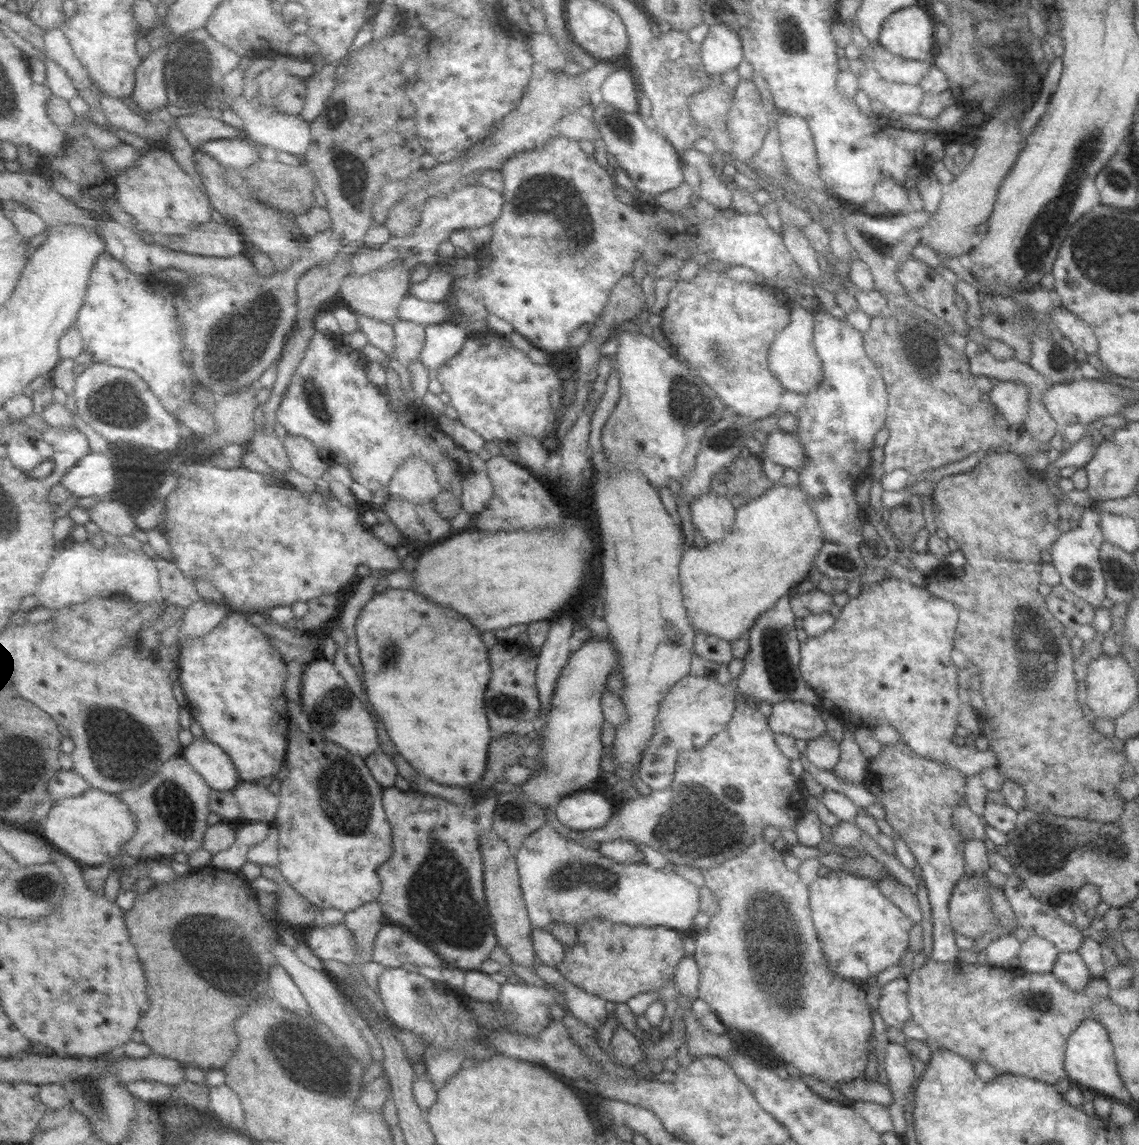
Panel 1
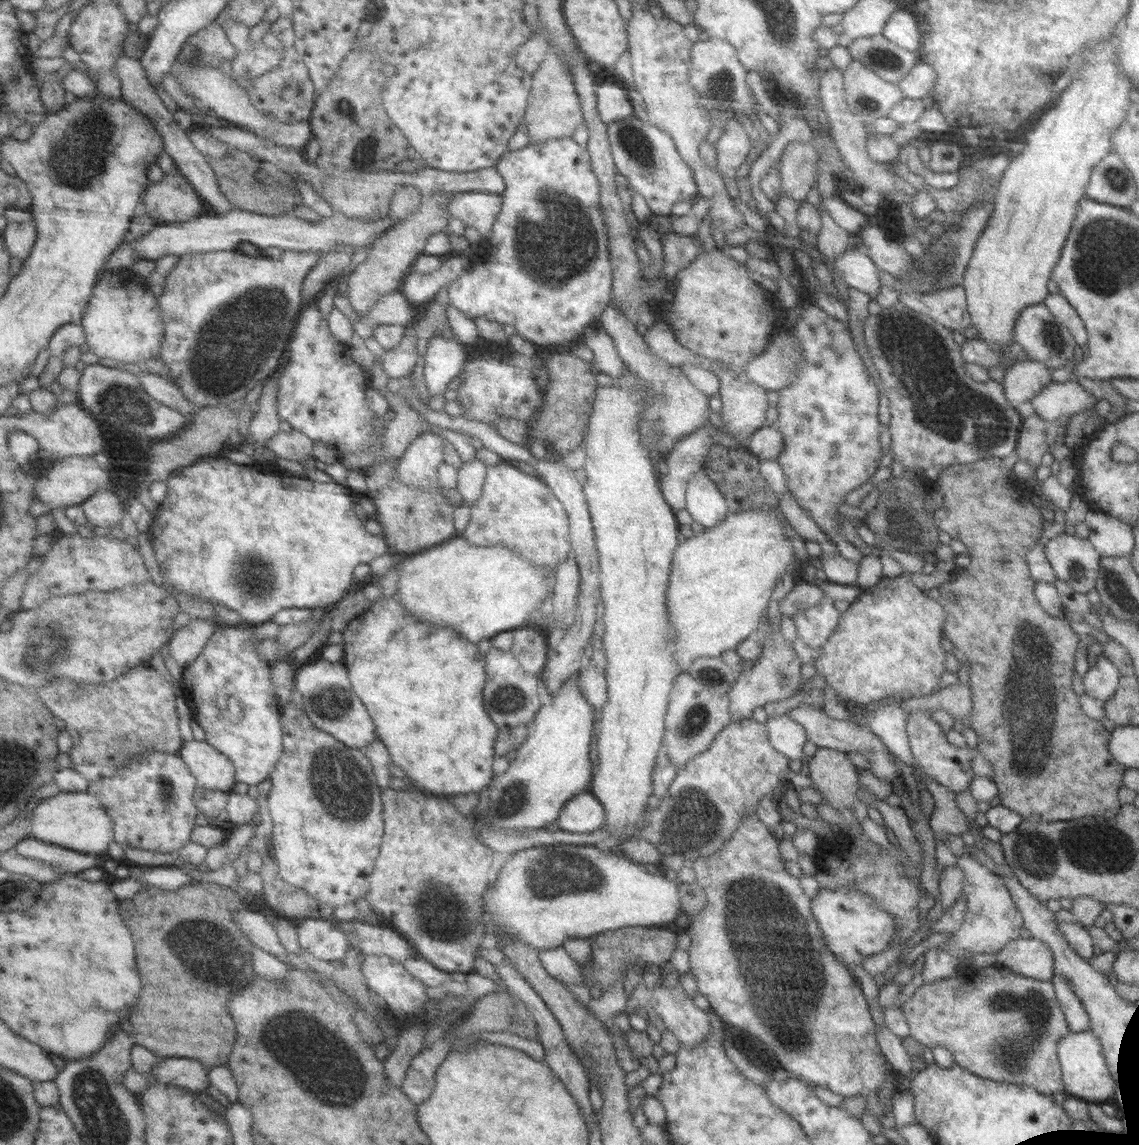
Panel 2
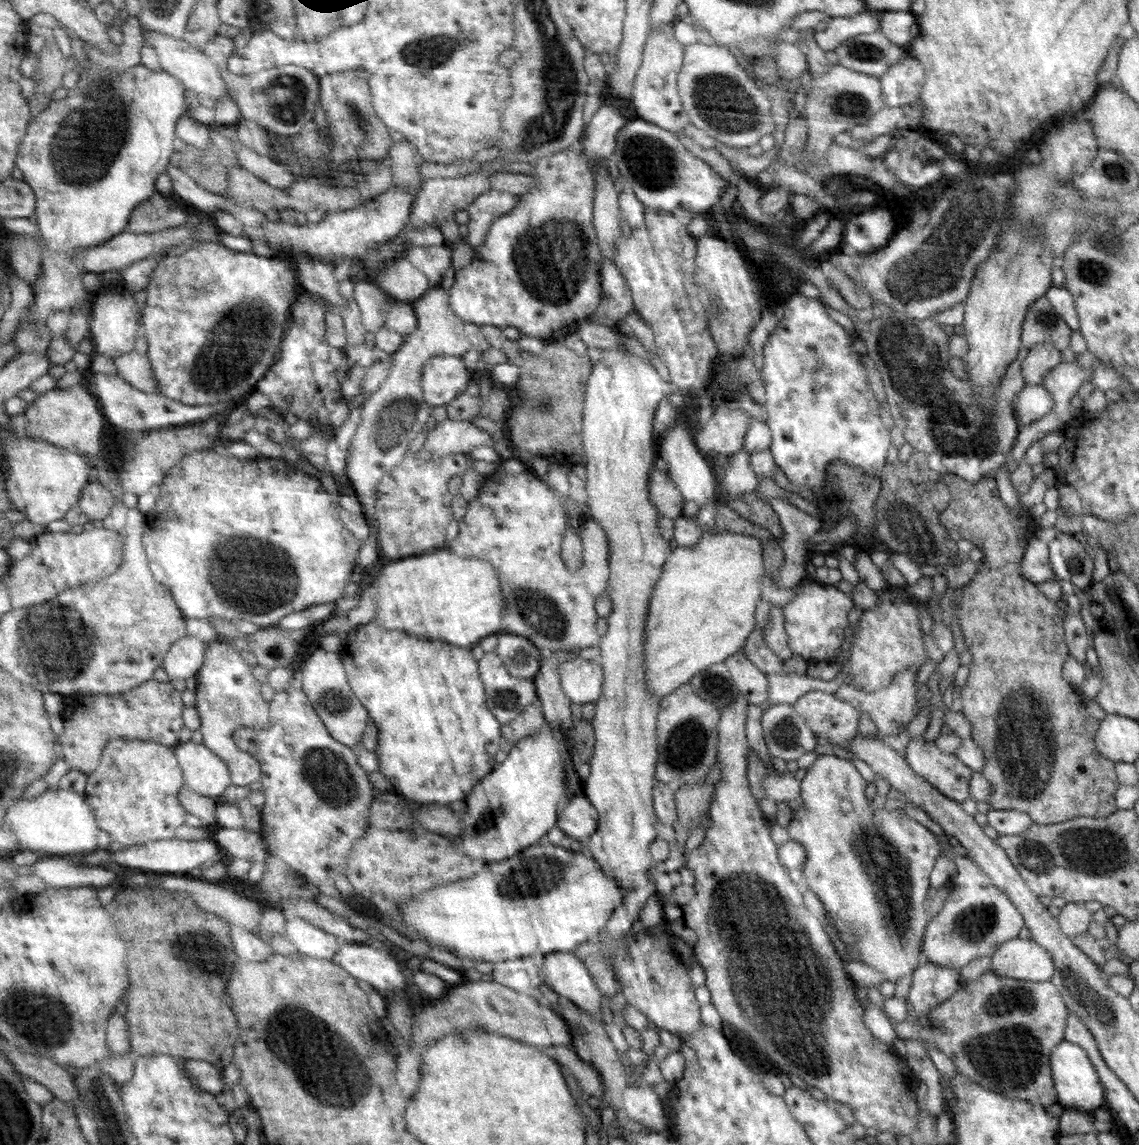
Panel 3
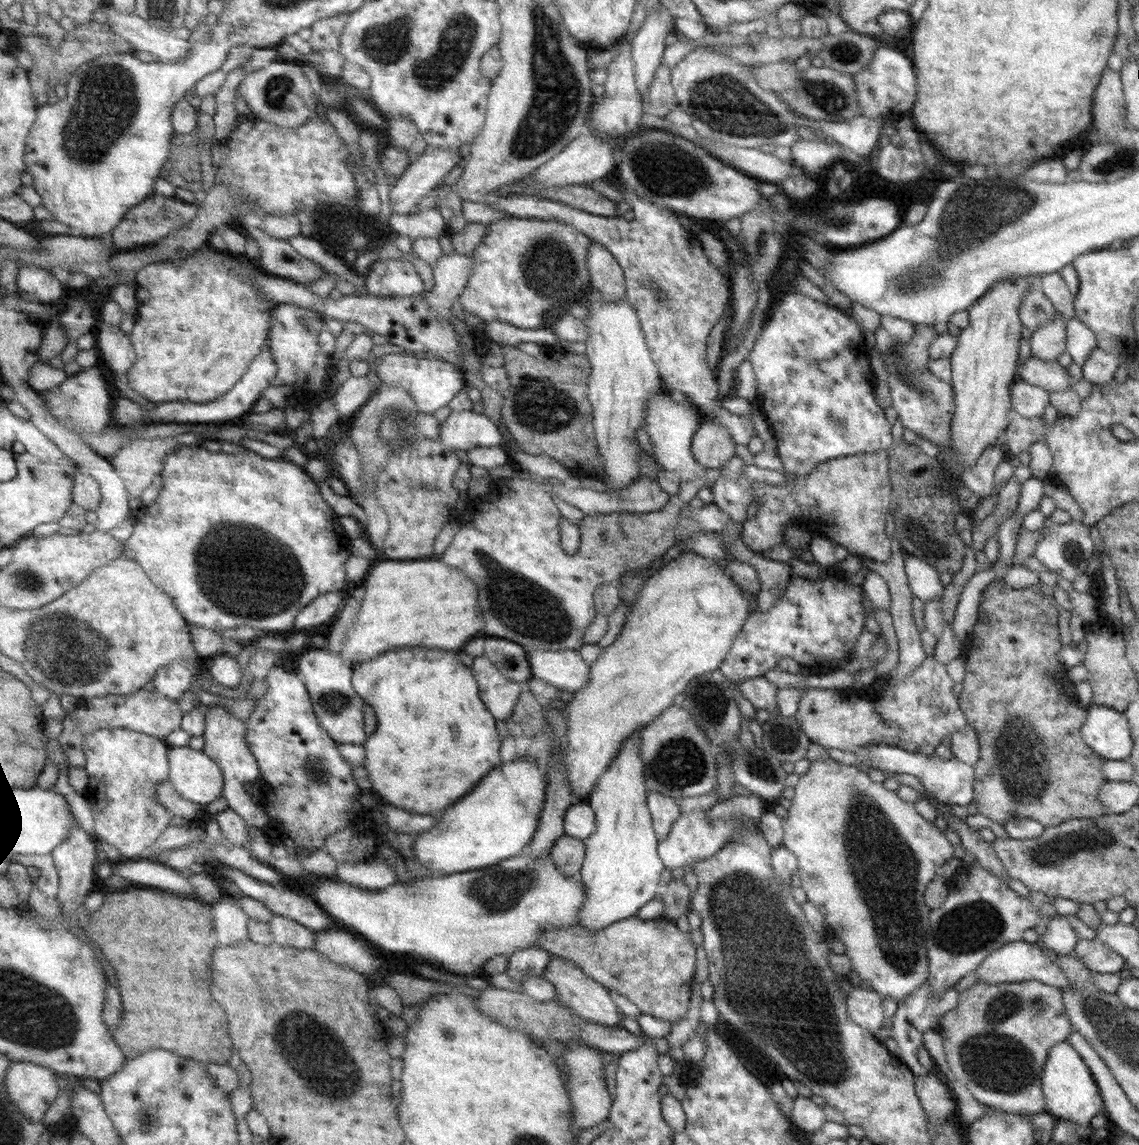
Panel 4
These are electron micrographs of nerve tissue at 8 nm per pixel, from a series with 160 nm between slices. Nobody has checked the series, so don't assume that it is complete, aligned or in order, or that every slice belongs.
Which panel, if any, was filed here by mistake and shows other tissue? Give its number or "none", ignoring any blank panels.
none

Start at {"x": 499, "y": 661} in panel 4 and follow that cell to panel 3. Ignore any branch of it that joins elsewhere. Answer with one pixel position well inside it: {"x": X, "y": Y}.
{"x": 522, "y": 658}

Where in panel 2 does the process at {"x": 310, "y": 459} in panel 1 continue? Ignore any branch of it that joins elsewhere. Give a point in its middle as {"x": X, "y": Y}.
{"x": 297, "y": 446}

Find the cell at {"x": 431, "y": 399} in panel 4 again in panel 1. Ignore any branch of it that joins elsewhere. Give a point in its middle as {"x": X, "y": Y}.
{"x": 443, "y": 342}

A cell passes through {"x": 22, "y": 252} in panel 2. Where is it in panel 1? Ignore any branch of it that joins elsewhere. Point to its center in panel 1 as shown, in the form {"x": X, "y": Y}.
{"x": 31, "y": 226}

